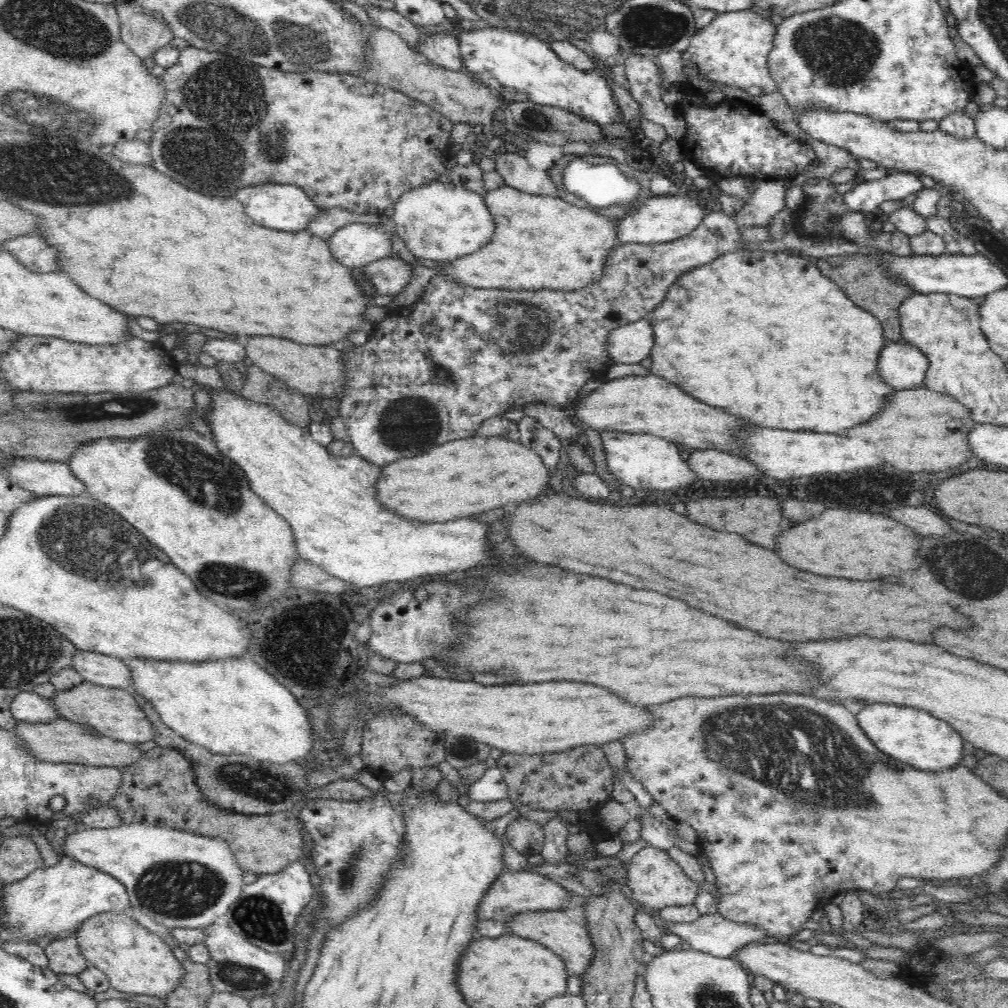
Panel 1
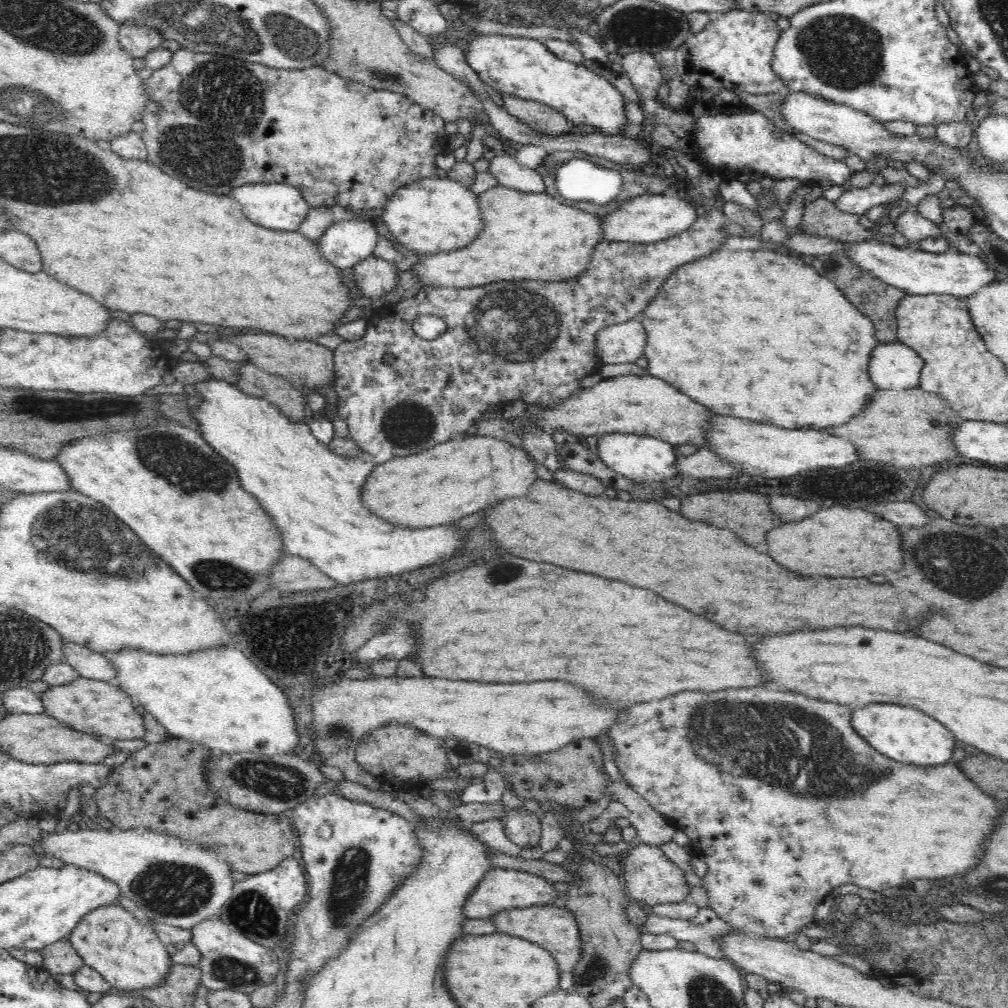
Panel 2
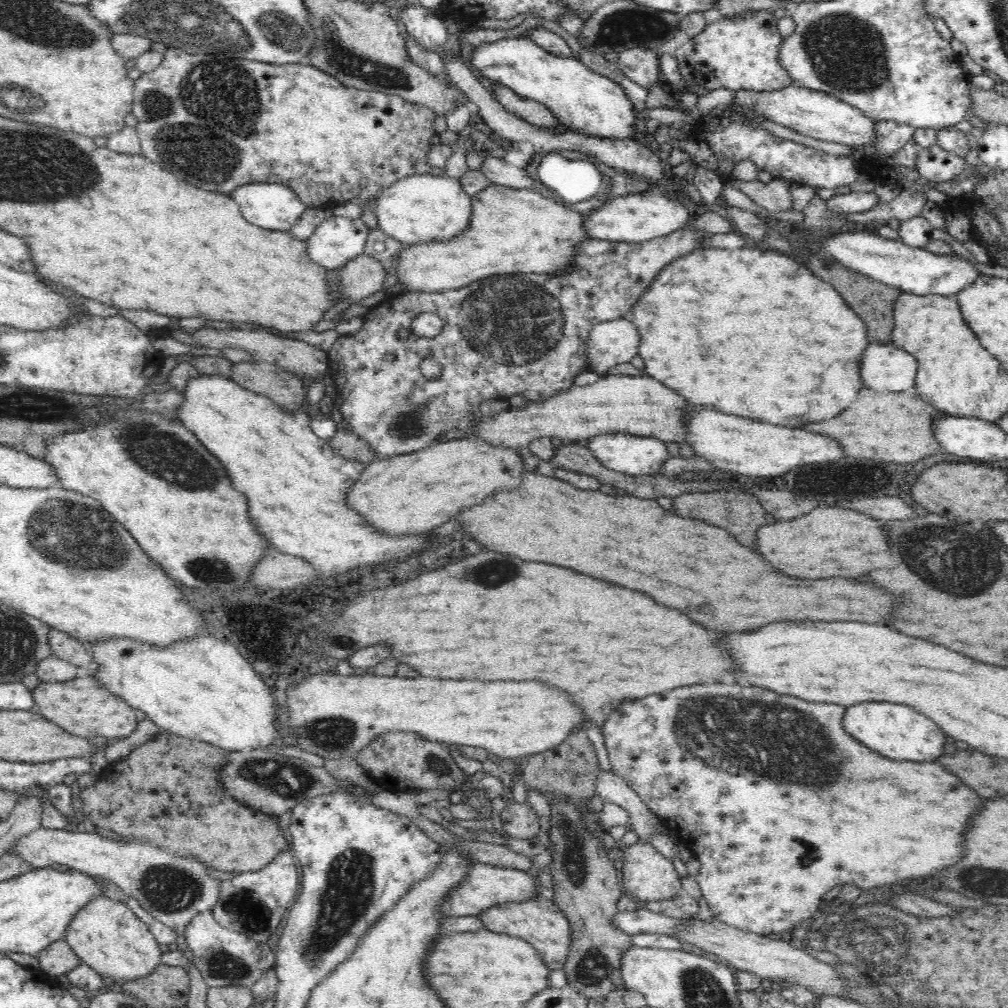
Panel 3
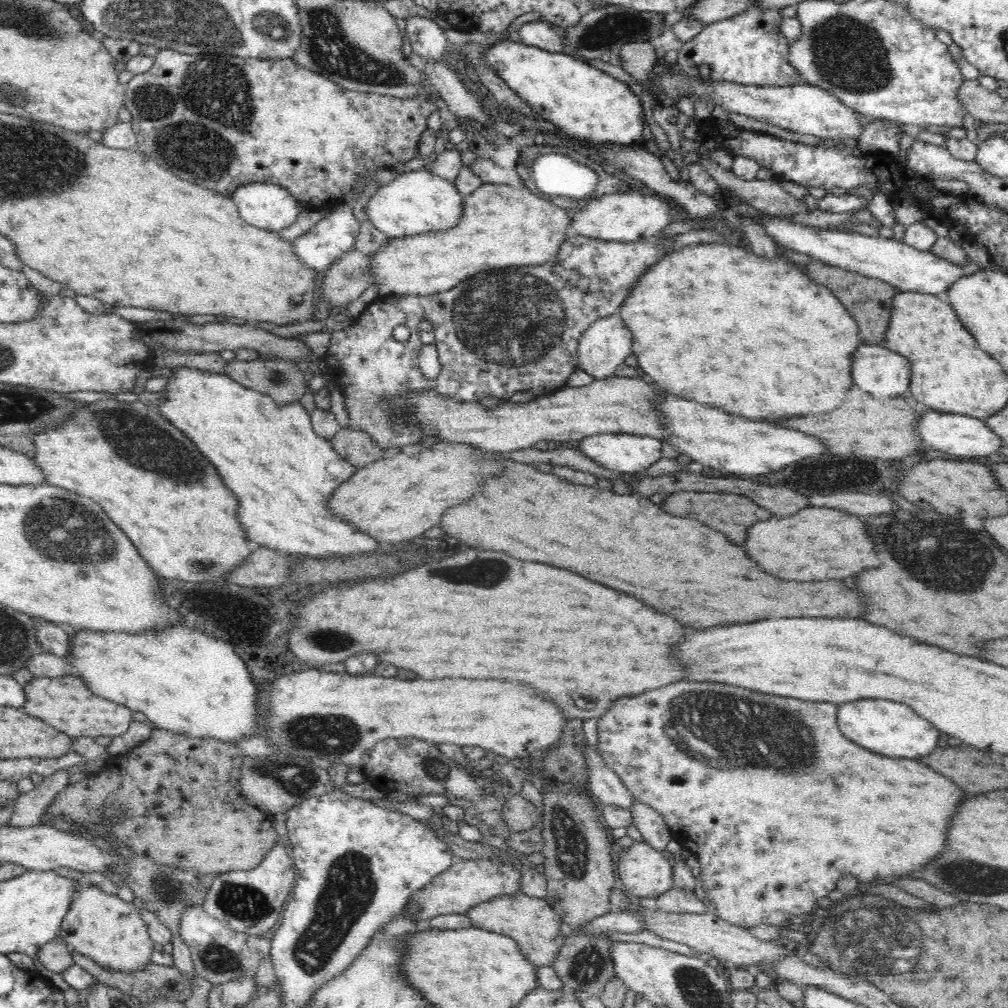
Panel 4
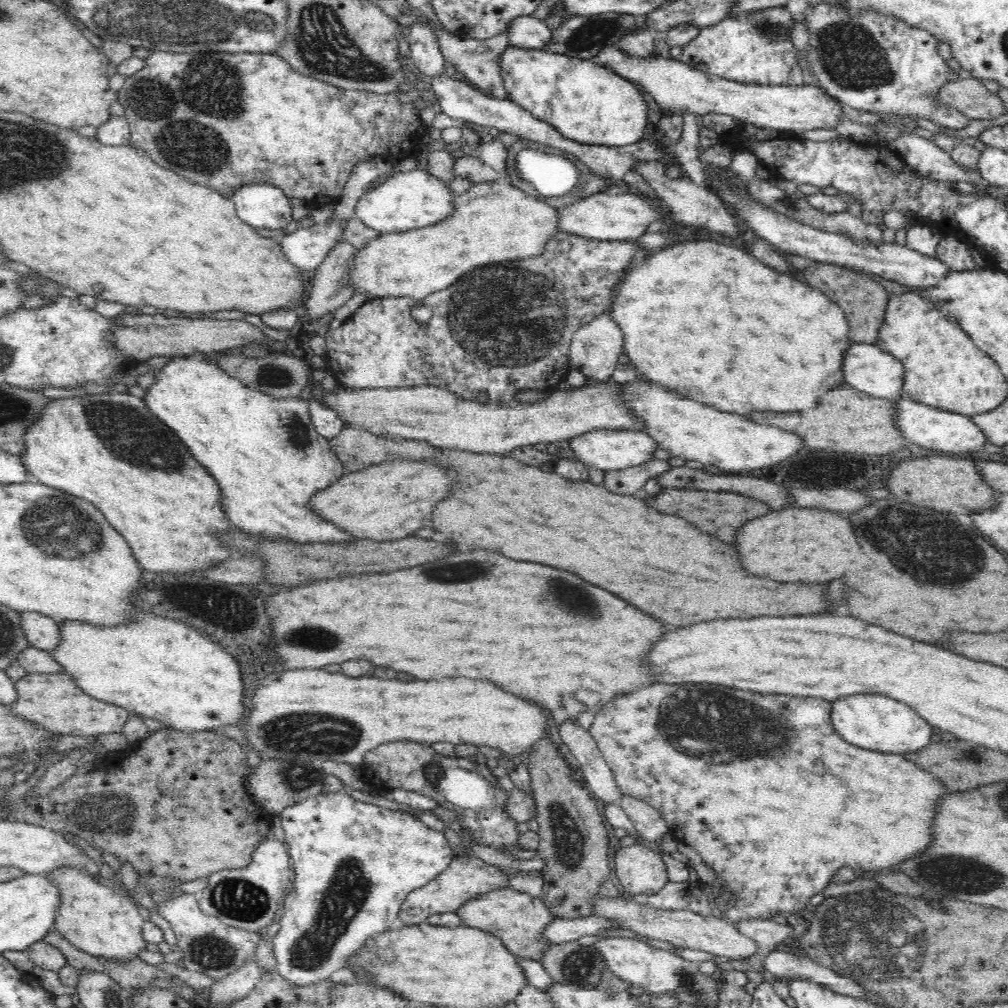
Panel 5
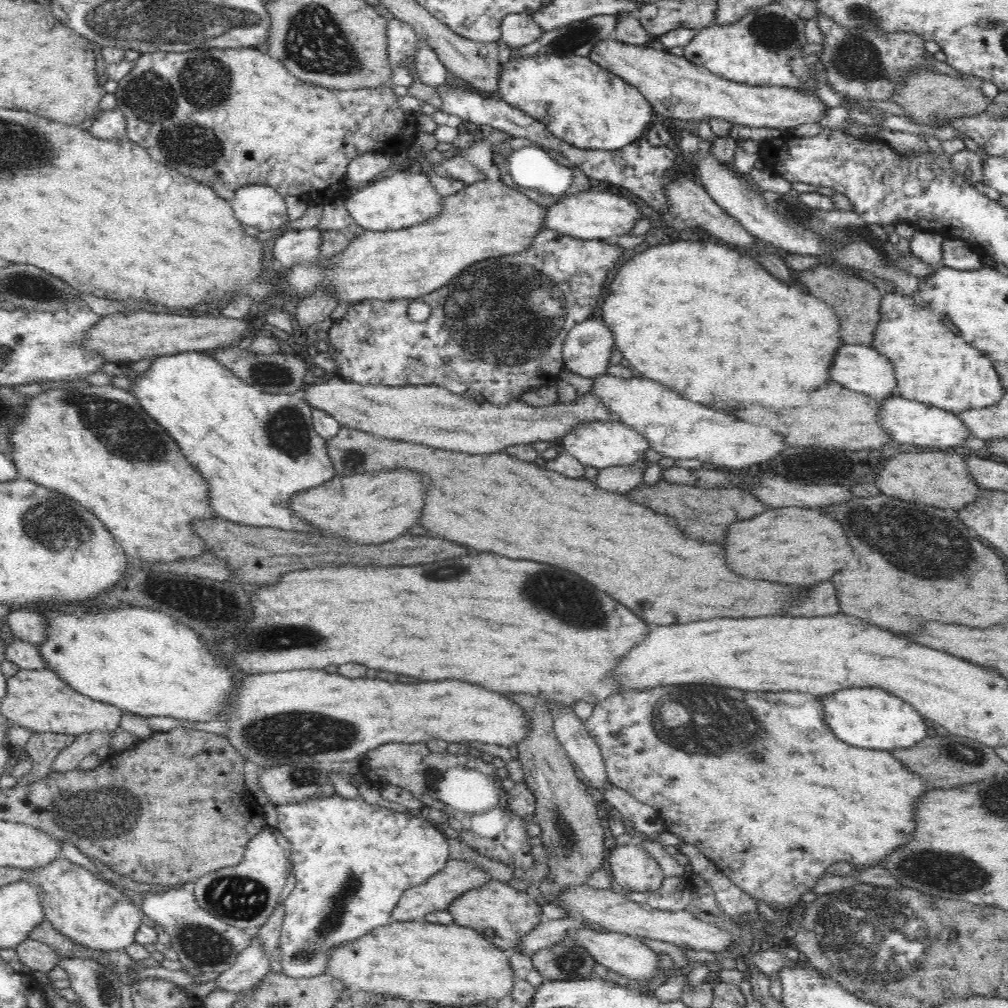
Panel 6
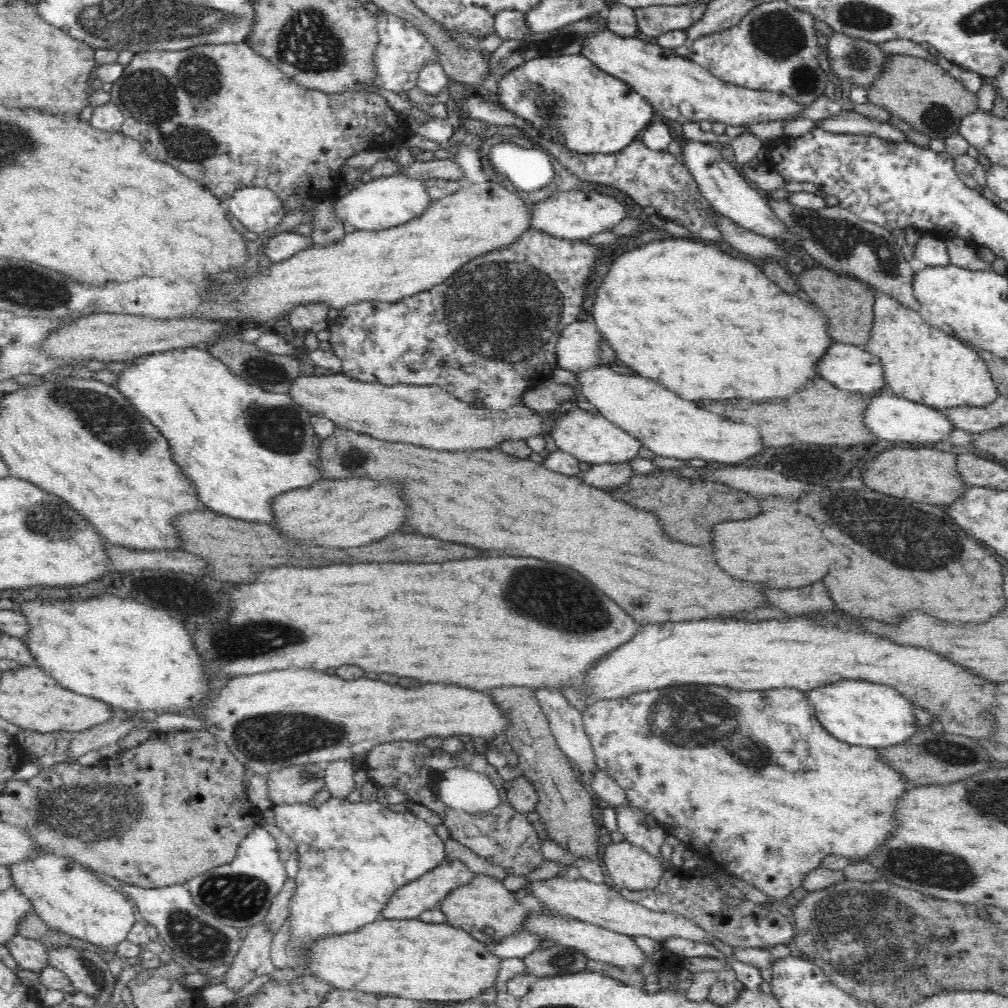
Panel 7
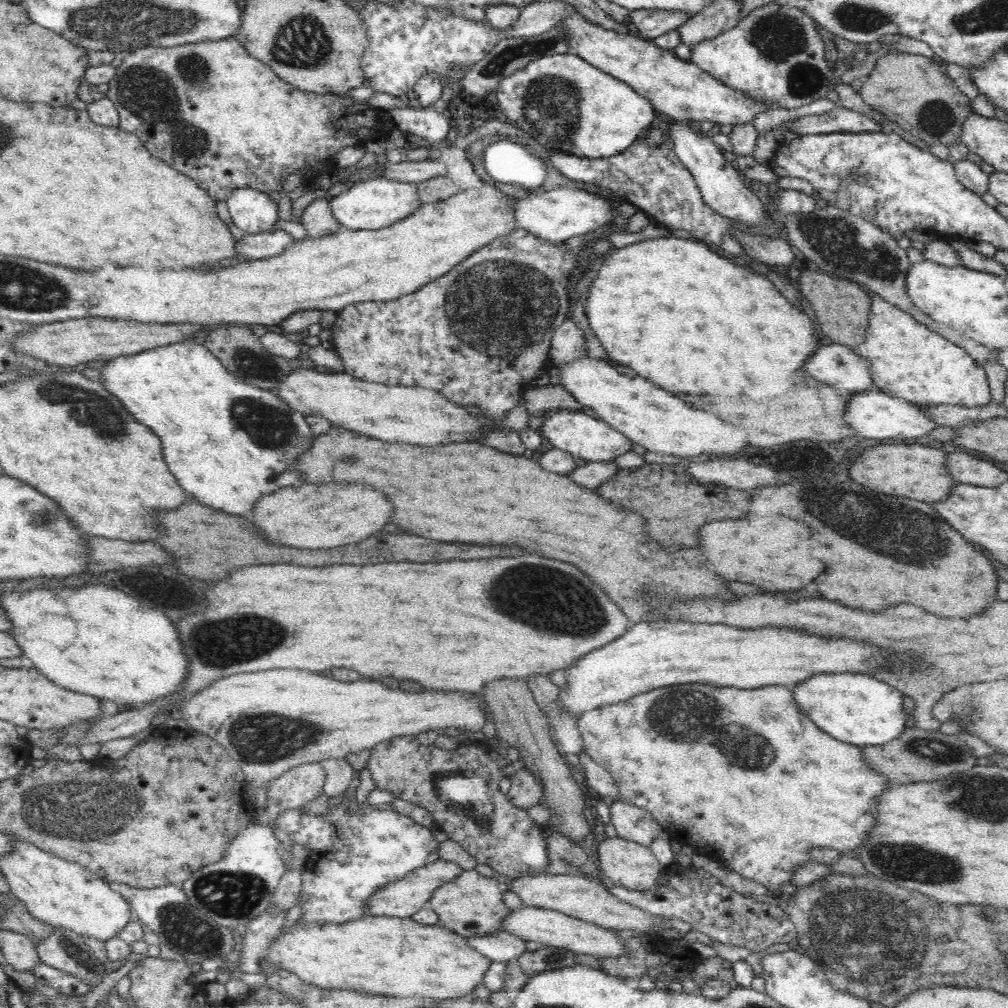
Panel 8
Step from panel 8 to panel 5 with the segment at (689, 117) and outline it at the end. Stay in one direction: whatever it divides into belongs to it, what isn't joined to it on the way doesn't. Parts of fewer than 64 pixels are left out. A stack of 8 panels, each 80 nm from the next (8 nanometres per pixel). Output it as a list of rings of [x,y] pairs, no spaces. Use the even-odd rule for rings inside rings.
[[[618,46],[605,47],[603,50],[600,50],[596,60],[598,65],[608,67],[617,76],[642,87],[642,94],[652,97],[656,105],[664,110],[664,112],[668,112],[670,116],[674,116],[674,114],[677,116],[692,114],[696,117],[704,117],[708,116],[708,114],[726,114],[738,121],[741,127],[745,124],[752,124],[758,128],[772,128],[777,131],[791,130],[795,133],[804,130],[816,130],[816,128],[834,129],[836,123],[839,122],[839,117],[843,116],[842,110],[836,101],[826,97],[820,88],[810,84],[804,86],[746,85],[745,83],[710,75],[696,68],[692,69],[692,67],[682,63],[679,59],[668,56],[667,53],[661,55],[652,54],[645,58],[634,57],[622,51]]]

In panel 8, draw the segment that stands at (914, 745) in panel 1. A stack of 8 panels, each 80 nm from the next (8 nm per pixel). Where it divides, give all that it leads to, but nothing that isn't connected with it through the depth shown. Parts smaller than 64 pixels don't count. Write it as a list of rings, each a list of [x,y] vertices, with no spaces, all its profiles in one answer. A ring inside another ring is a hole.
[[[816,674],[792,688],[798,709],[826,734],[851,745],[876,746],[898,738],[909,726],[902,708],[902,694],[888,684],[864,674]]]

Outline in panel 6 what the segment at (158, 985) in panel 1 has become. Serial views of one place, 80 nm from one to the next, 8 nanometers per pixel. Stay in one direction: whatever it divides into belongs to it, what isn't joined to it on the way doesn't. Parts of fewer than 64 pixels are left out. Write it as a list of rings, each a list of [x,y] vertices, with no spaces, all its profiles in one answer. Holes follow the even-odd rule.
[[[57,858],[38,868],[22,869],[22,880],[38,889],[44,919],[78,944],[96,950],[124,951],[134,942],[143,912],[129,893],[111,882],[99,880],[86,868],[65,858]]]

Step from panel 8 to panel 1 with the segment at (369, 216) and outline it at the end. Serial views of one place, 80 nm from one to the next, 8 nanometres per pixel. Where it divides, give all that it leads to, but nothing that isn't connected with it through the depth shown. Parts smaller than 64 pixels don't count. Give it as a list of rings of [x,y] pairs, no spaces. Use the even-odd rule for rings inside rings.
[[[438,179],[418,189],[402,194],[389,217],[394,221],[394,232],[405,242],[415,257],[450,261],[480,250],[494,238],[494,219],[483,196],[476,190],[461,185],[447,184]]]

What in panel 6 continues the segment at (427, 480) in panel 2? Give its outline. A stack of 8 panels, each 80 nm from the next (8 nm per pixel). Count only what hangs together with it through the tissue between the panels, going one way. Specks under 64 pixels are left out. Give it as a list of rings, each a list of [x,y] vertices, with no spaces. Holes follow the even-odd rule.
[[[406,470],[334,476],[330,482],[312,490],[300,490],[290,498],[294,517],[304,520],[307,526],[318,528],[316,534],[336,534],[360,544],[378,544],[392,540],[418,522],[426,484],[422,476]]]

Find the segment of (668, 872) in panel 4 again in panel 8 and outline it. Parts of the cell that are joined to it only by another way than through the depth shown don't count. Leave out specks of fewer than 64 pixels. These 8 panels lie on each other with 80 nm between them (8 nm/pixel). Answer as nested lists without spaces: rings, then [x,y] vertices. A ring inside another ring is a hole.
[[[619,836],[602,840],[597,852],[604,876],[628,890],[648,890],[663,869],[648,846]]]

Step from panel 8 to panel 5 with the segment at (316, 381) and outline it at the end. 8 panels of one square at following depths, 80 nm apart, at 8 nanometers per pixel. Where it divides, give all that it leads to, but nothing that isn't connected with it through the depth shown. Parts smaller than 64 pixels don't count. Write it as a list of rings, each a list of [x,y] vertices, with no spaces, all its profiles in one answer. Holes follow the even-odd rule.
[[[617,382],[591,387],[578,385],[570,392],[554,390],[545,401],[530,404],[516,398],[508,402],[478,403],[430,384],[406,388],[350,388],[338,383],[332,390],[322,387],[319,399],[346,426],[366,429],[372,434],[424,440],[440,448],[502,454],[538,442],[556,444],[590,430],[644,430],[638,417],[632,417],[632,413],[618,403],[618,388]]]

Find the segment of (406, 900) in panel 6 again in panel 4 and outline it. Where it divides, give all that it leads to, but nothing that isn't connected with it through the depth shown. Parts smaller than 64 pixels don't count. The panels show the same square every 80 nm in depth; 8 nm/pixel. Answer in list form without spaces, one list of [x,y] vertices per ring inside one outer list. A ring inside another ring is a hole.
[[[454,858],[454,862],[444,872],[438,873],[426,886],[411,894],[403,906],[404,911],[415,916],[417,922],[423,923],[438,915],[465,914],[482,902],[520,892],[520,873],[511,865],[503,865],[490,859]]]

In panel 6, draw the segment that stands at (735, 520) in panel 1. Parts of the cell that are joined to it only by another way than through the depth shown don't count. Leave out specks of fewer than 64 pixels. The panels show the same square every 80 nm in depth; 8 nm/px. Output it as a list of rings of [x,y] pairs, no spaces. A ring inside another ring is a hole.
[[[663,475],[654,484],[647,485],[640,482],[636,488],[624,492],[623,495],[632,502],[636,502],[636,504],[642,504],[642,506],[651,508],[653,511],[674,518],[678,524],[682,524],[682,520],[686,520],[686,536],[704,538],[704,542],[720,542],[720,544],[724,542],[728,524],[734,522],[734,514],[736,514],[736,522],[740,522],[740,520],[748,520],[750,514],[754,518],[756,514],[762,514],[766,510],[766,506],[758,497],[751,495],[748,490],[744,490],[740,486],[700,488],[668,482]],[[700,514],[706,516],[706,522],[702,522]]]

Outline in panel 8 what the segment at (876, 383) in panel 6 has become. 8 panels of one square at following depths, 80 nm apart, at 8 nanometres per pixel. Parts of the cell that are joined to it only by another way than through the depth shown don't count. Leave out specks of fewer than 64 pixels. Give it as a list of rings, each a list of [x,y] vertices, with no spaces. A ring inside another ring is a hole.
[[[838,343],[820,344],[820,348],[804,362],[802,370],[842,394],[873,390],[866,361],[850,347]]]

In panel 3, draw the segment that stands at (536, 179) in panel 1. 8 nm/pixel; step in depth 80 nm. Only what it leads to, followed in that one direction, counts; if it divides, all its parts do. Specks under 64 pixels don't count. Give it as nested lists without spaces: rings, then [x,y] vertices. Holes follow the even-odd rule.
[[[492,156],[484,157],[478,171],[494,185],[508,186],[516,189],[533,189],[532,180],[526,170],[506,163],[504,159]]]

